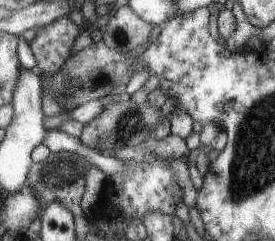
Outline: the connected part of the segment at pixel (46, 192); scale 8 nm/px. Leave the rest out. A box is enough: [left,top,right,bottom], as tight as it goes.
[26,152,87,217]

